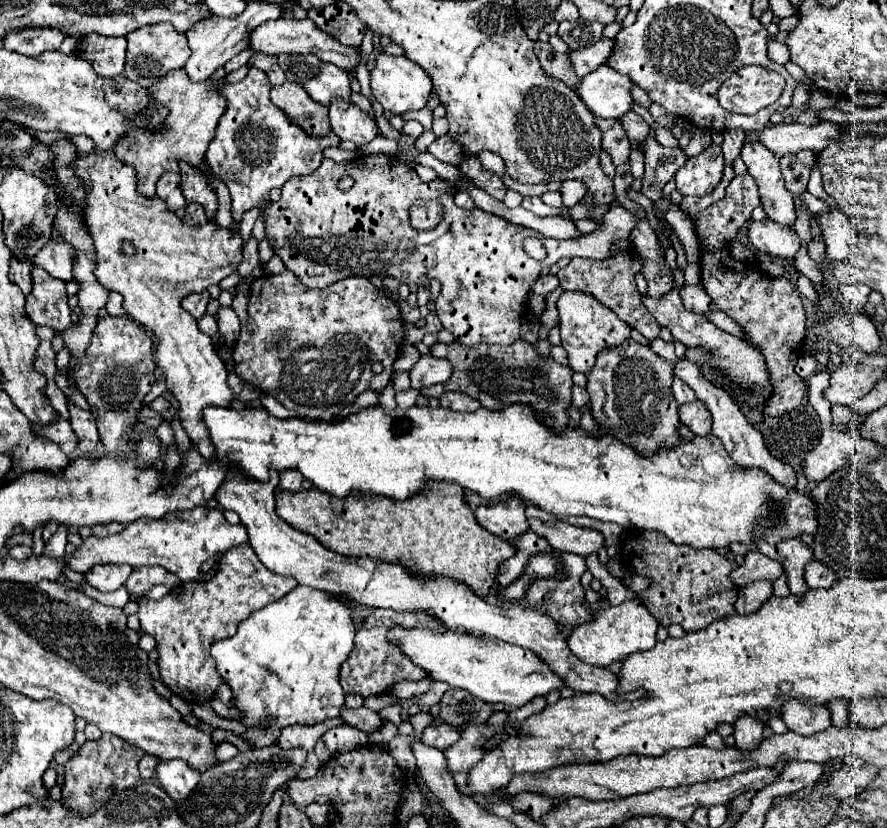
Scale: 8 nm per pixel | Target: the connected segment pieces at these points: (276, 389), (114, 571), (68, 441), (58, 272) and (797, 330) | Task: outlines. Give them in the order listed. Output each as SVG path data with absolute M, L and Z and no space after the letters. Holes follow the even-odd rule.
M289 270L281 274L263 274L251 284L247 314L249 320L241 324L241 334L233 348L235 374L309 420L331 420L331 416L345 406L351 406L361 392L381 392L391 378L391 364L397 358L405 332L397 304L383 288L359 276L345 278L323 290L311 290ZM373 362L383 364L381 374L371 372Z
M103 564L97 568L91 568L85 578L87 584L91 584L93 588L101 590L101 592L113 592L117 588L121 588L125 584L125 580L129 578L129 574L133 572L133 568L129 564Z
M59 416L59 420L47 428L39 428L33 426L35 432L39 432L41 436L47 436L49 440L53 440L65 454L71 454L77 448L77 438L71 438L71 424L67 420L63 420Z
M47 242L33 258L33 264L47 270L59 280L73 280L73 246L67 242Z
M749 174L735 176L727 186L725 198L717 204L705 208L693 218L693 230L701 240L701 282L711 300L731 316L737 324L741 324L747 342L757 346L767 360L767 370L775 384L775 392L769 398L769 406L765 410L767 416L781 416L787 410L793 410L805 398L805 382L793 372L795 362L801 354L803 338L805 338L805 310L801 296L793 288L791 280L775 278L753 264L739 262L731 258L729 242L737 236L747 220L751 220L753 208L759 206L757 184Z

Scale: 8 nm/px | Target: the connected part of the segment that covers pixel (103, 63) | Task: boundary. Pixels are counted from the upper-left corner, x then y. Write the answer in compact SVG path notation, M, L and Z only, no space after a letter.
M87 34L79 44L79 56L87 60L99 76L111 78L123 74L125 48L127 48L125 38Z

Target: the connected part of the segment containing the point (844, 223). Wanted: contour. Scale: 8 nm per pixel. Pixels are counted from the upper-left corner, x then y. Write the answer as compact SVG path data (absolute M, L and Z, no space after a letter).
M831 210L829 214L815 216L823 228L823 240L827 258L833 262L845 262L857 254L857 232L851 220L841 210Z

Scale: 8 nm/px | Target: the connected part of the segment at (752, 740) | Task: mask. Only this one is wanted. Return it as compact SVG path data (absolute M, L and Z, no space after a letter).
M741 716L735 722L735 748L741 752L751 752L753 748L757 748L761 744L761 732L763 732L763 724L759 720L753 720L749 716Z

